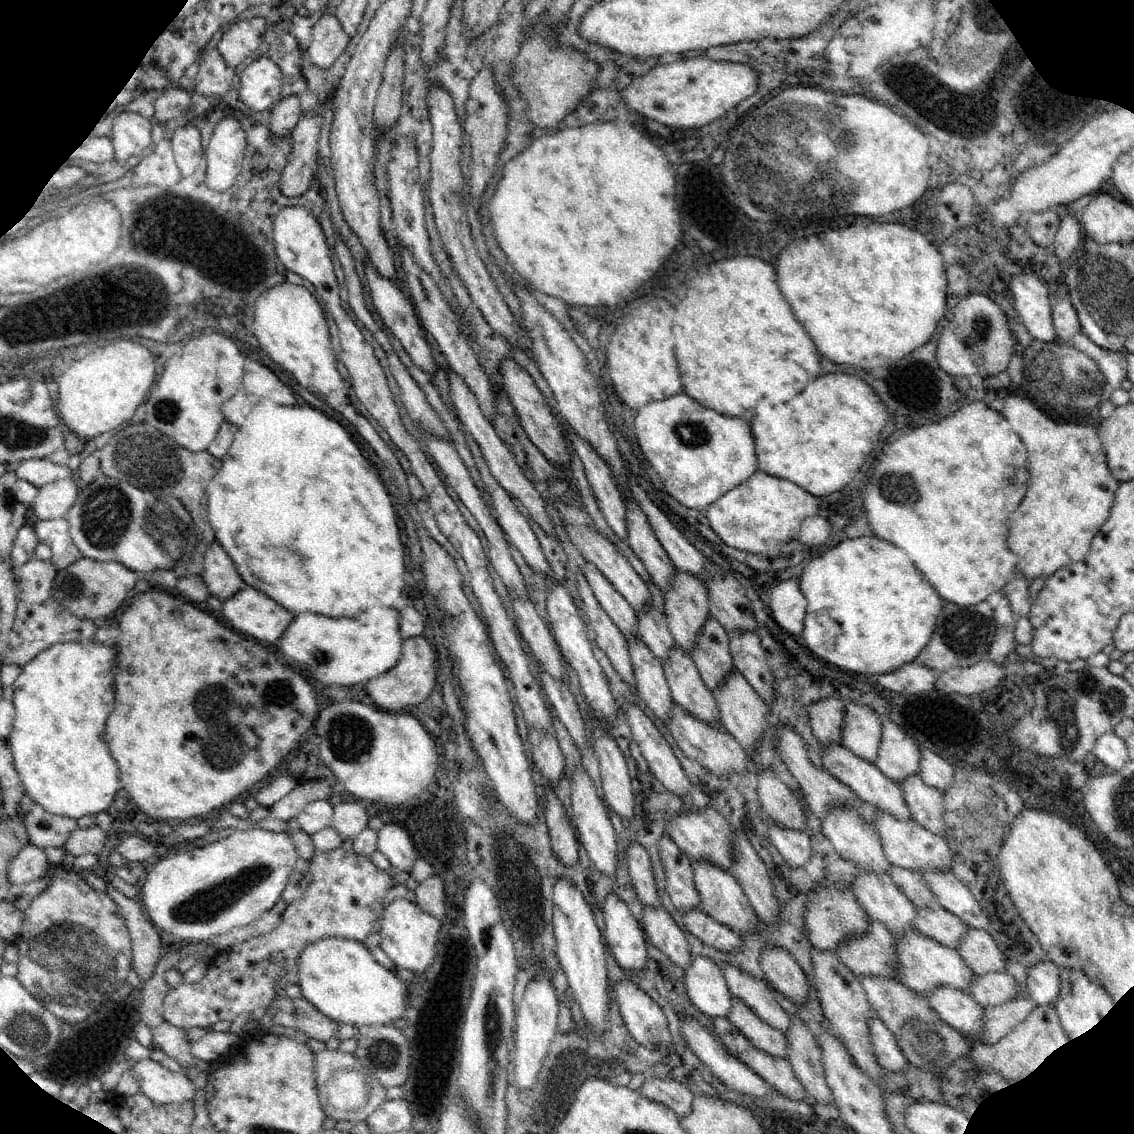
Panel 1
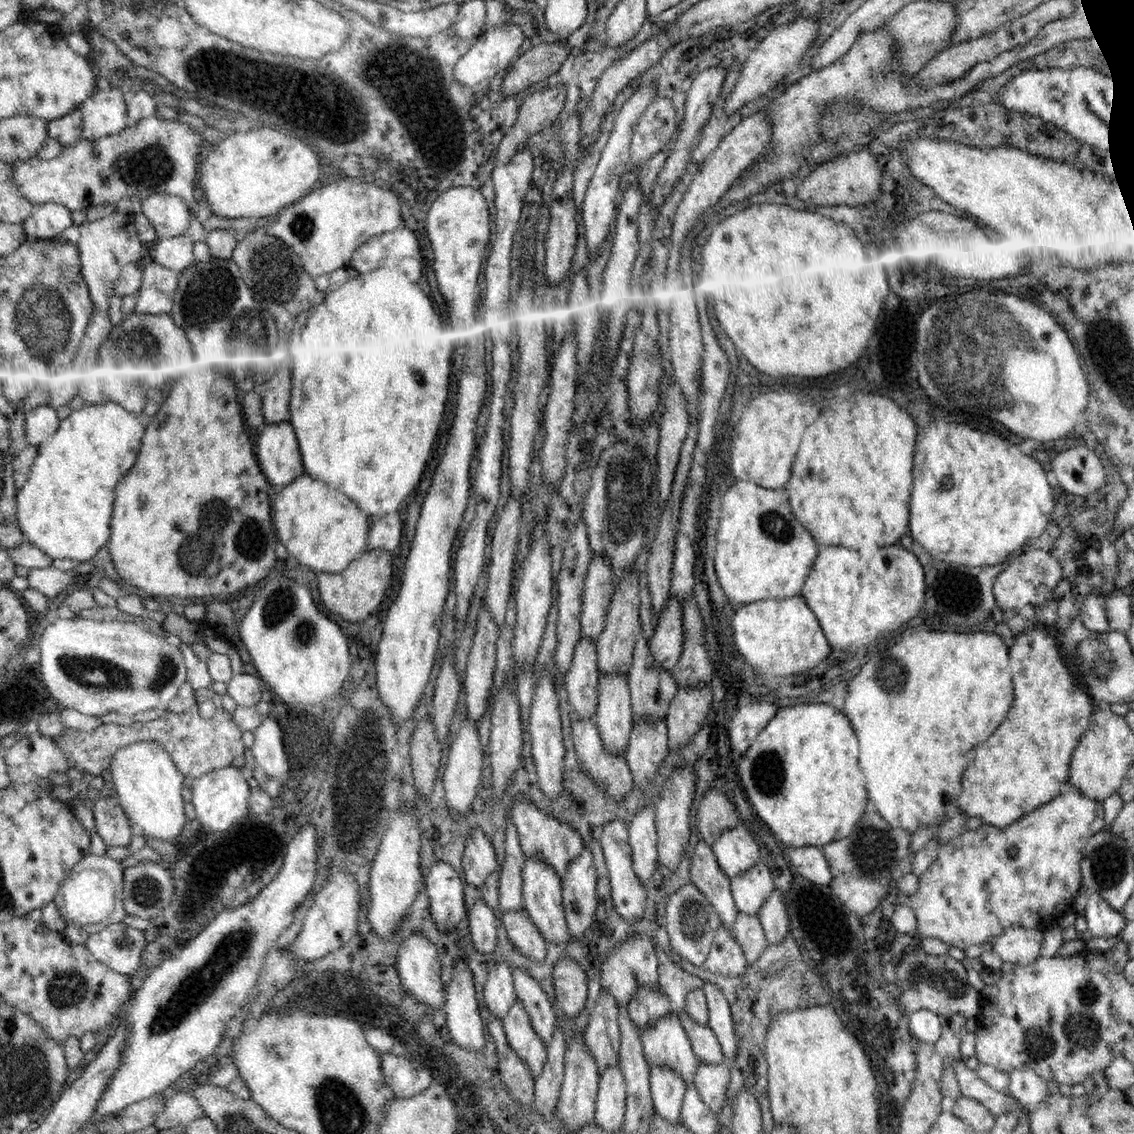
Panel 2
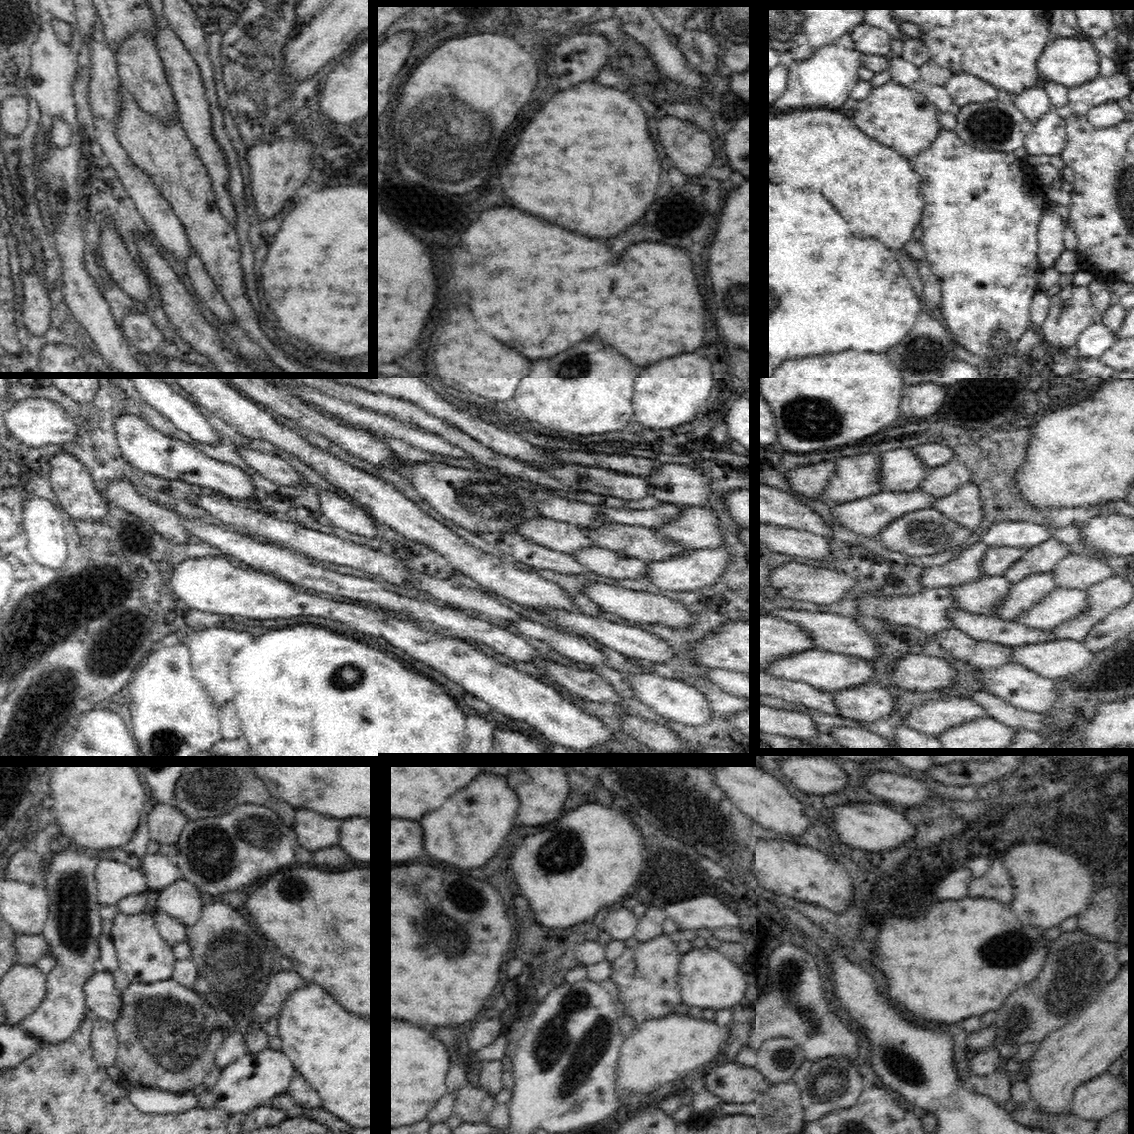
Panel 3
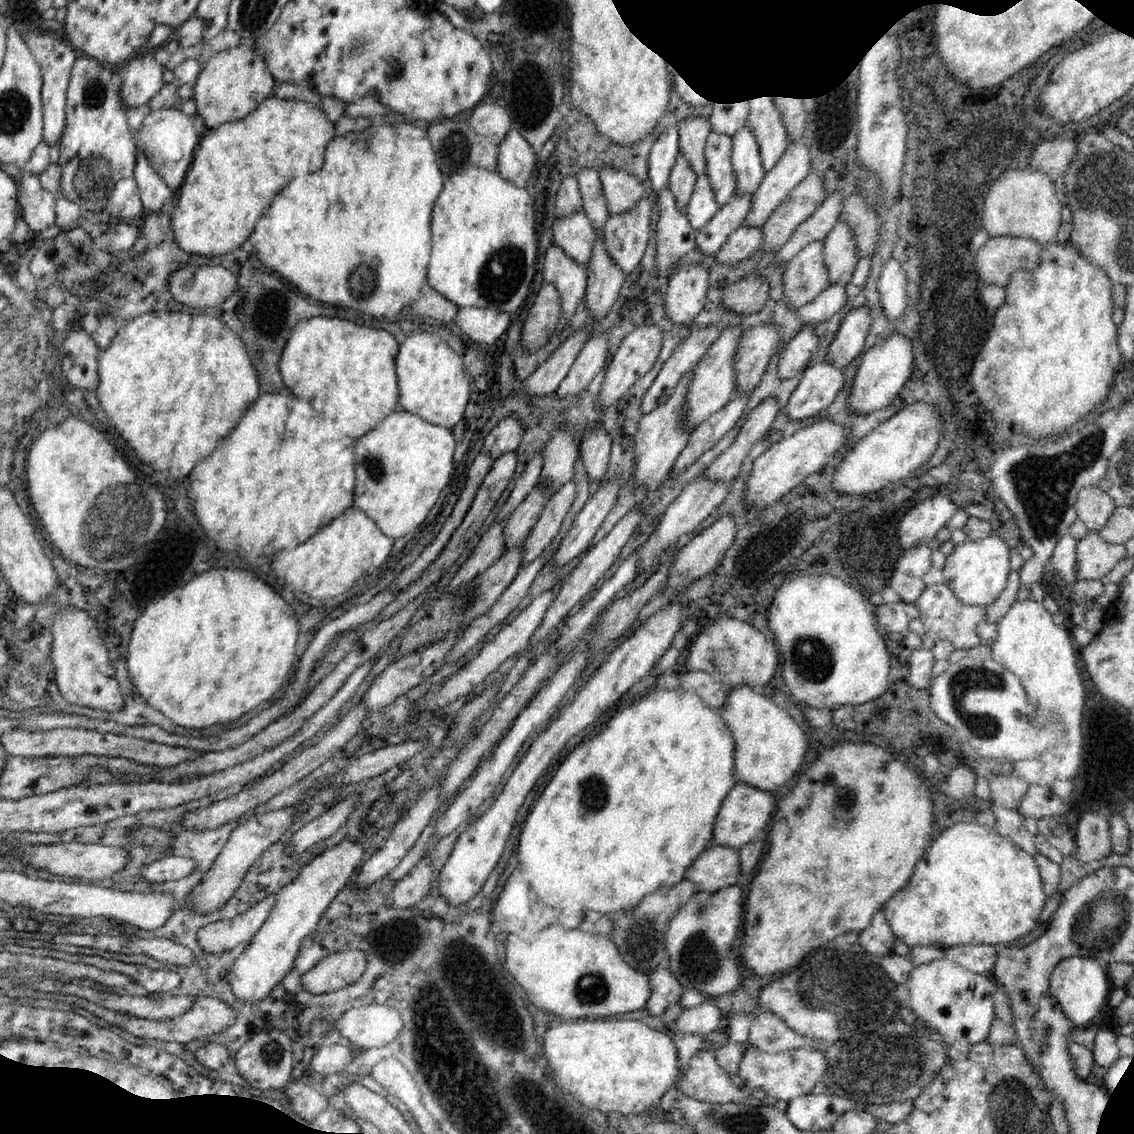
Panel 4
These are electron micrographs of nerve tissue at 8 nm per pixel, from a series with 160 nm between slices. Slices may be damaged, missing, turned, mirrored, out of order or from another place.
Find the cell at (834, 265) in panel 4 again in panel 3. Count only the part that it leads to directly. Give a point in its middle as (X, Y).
(984, 734)

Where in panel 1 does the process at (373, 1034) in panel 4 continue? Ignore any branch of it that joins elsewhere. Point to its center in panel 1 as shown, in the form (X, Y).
(225, 153)

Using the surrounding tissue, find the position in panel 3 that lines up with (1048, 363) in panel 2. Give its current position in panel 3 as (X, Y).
(474, 62)

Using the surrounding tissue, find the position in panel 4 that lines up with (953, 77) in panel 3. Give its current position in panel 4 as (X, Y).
(202, 22)

